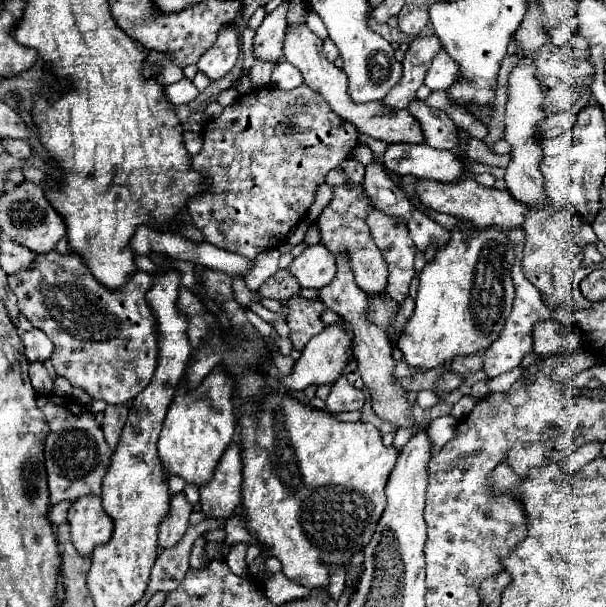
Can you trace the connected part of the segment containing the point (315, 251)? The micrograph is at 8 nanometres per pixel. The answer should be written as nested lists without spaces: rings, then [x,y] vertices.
[[[315,244],[315,246],[307,246],[301,256],[293,258],[287,270],[297,278],[297,282],[303,288],[319,290],[333,280],[335,258],[323,244]]]

